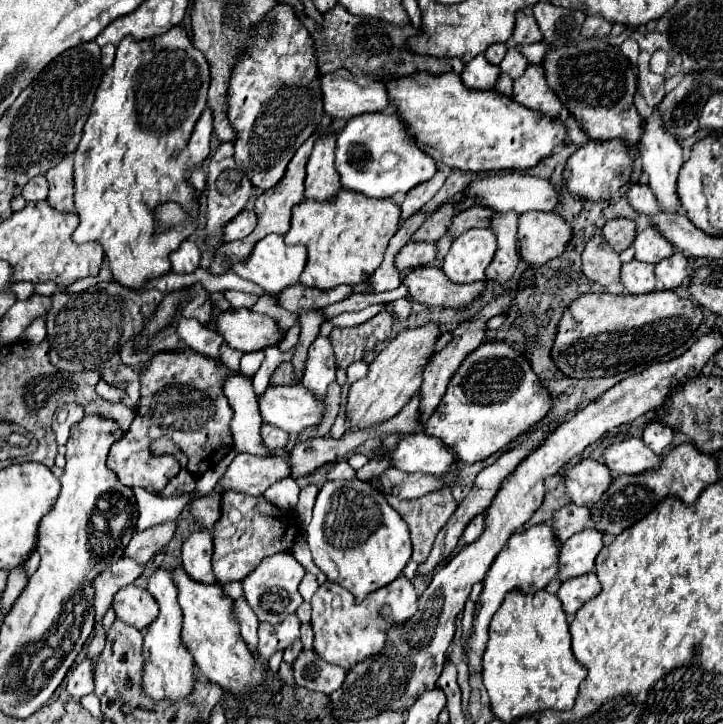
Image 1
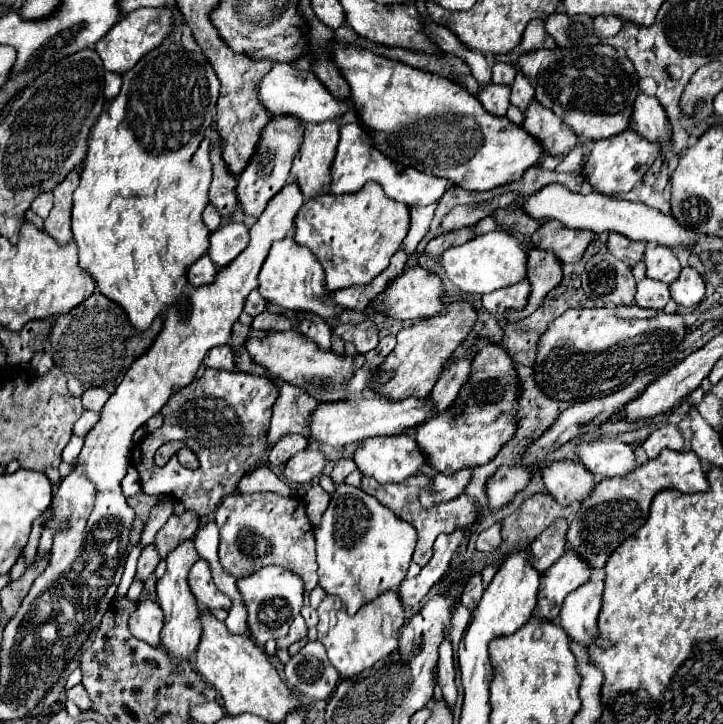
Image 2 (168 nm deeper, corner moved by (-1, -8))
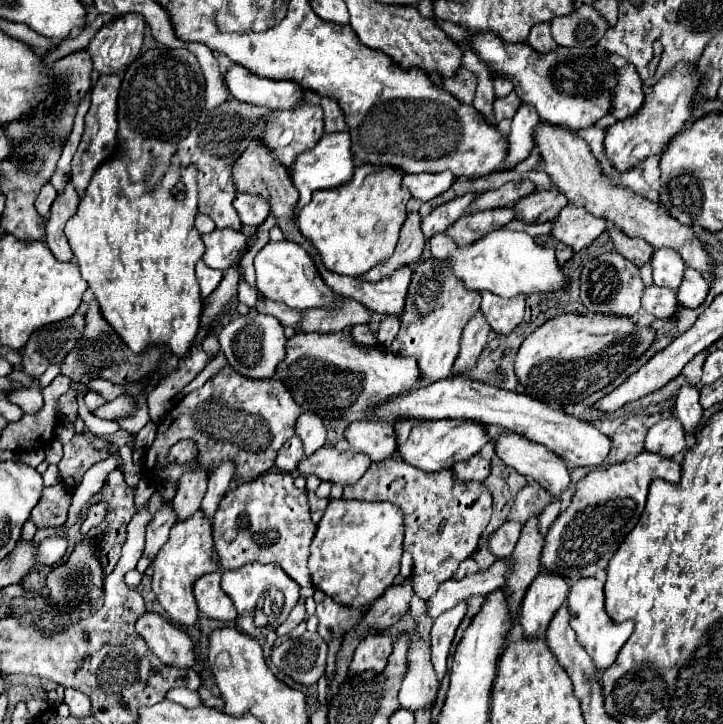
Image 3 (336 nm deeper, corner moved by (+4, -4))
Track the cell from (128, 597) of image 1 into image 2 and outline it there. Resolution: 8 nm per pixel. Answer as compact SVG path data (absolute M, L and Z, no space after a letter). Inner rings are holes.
M139 601L137 609L129 617L131 635L159 647L161 629L163 629L163 611L155 601Z

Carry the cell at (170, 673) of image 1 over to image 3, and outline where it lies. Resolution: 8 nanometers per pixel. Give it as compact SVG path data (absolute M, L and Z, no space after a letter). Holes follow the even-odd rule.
M196 513L196 517L190 517L190 521L180 521L170 529L170 539L162 545L152 563L154 567L152 591L156 593L160 605L164 607L166 617L174 625L188 629L198 621L198 605L194 601L192 585L204 573L218 569L218 563L212 557L214 557L214 543L210 521L206 521L202 513Z

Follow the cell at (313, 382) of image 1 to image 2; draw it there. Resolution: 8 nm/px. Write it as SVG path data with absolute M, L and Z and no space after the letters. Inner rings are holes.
M297 315L297 323L299 323L299 329L305 337L309 337L311 341L315 341L321 349L329 349L331 347L331 331L327 327L327 323L317 317L317 315Z

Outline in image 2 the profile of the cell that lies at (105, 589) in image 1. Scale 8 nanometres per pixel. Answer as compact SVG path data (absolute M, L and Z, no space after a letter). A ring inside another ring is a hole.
M155 545L145 547L145 549L141 551L139 563L137 563L137 575L139 575L141 579L147 579L147 577L155 571L155 567L157 567L159 561L161 561L161 557L159 557L159 553L157 553L157 547L155 547Z

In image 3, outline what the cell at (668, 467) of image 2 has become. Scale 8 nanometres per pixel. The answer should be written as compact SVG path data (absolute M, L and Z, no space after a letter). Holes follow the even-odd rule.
M648 451L636 455L630 461L590 471L584 479L580 479L570 507L562 511L560 517L552 523L542 549L542 567L572 581L578 581L582 577L594 577L598 569L606 569L618 545L638 523L646 505L648 485L658 477L676 483L680 481L680 475L682 465L678 461Z

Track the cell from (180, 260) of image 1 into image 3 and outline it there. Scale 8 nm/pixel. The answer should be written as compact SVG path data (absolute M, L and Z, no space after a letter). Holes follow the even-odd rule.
M202 259L196 263L196 277L198 277L198 283L200 283L200 295L202 299L206 299L216 287L218 283L222 281L224 273L222 271L216 271L216 269L210 269Z

